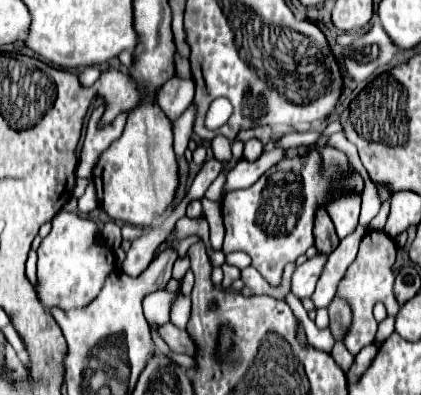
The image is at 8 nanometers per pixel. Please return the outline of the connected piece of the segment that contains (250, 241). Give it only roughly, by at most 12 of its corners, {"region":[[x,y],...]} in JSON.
{"region":[[328,123],[306,155],[282,157],[226,195],[224,253],[246,251],[266,281],[312,247],[336,193],[352,167],[322,175]]}

